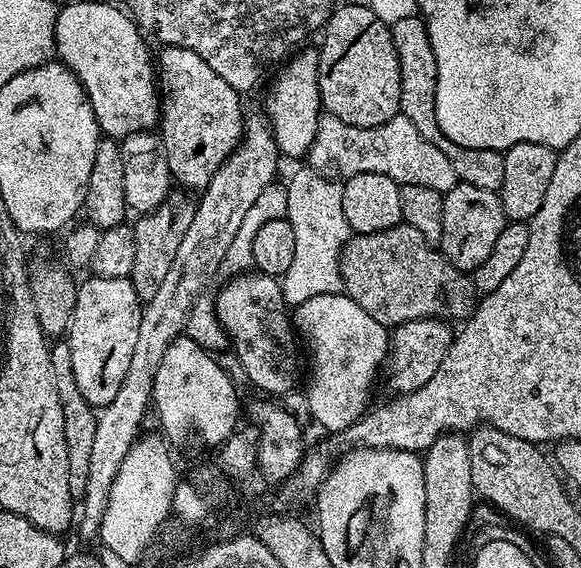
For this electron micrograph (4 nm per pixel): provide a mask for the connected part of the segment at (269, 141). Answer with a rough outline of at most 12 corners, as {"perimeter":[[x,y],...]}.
{"perimeter":[[268,115],[199,195],[158,293],[142,306],[118,396],[97,413],[78,506],[95,539],[141,437],[154,376],[185,333],[282,155]]}

